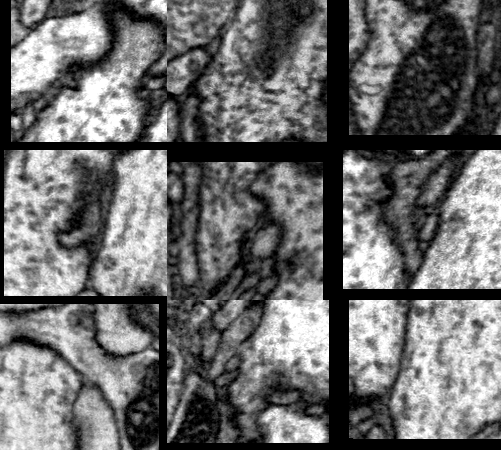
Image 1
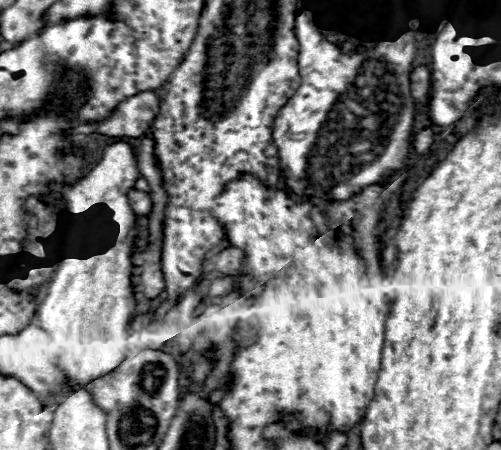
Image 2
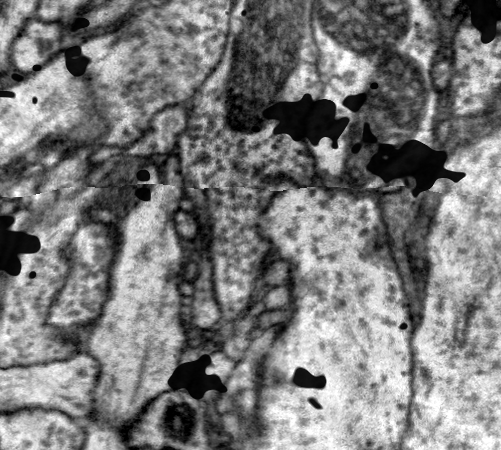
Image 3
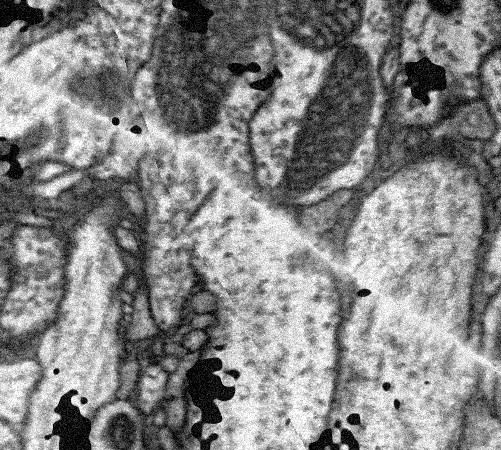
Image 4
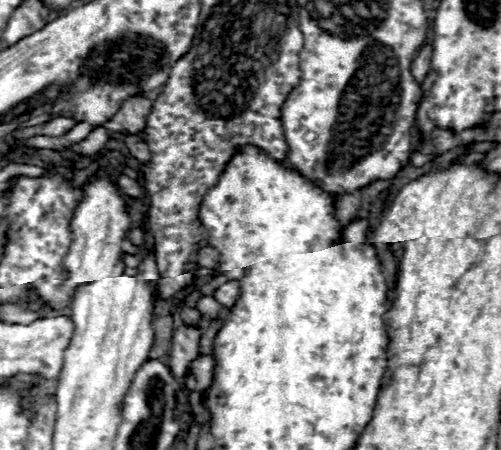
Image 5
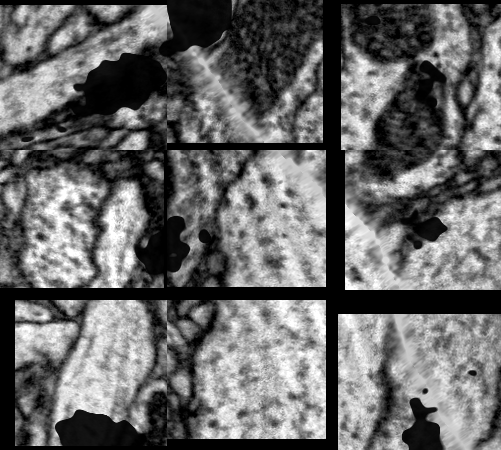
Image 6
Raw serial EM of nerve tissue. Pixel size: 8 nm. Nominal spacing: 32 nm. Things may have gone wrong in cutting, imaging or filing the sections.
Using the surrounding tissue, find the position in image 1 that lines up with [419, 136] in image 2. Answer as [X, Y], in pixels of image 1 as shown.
[486, 92]

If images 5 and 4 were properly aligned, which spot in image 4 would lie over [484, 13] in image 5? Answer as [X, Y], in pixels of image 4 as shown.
[446, 3]

